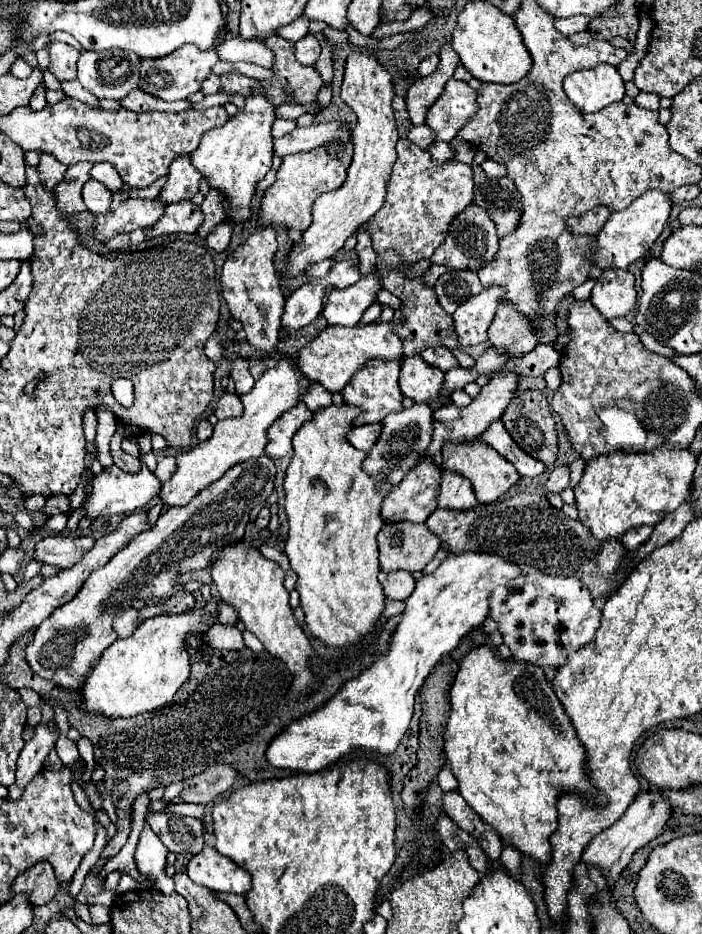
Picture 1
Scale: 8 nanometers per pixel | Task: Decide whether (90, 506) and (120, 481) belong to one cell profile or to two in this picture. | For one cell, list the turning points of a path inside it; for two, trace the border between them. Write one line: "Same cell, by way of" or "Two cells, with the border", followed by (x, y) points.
Same cell, by way of (111, 494)

